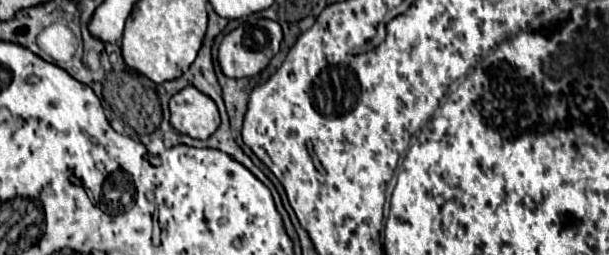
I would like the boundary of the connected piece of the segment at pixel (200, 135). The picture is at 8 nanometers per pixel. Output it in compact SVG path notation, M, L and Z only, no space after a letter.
M184 88L170 98L170 124L180 134L186 134L186 136L198 138L198 140L206 140L210 134L216 132L216 128L220 124L220 114L218 114L218 108L210 96L204 96L196 88Z

